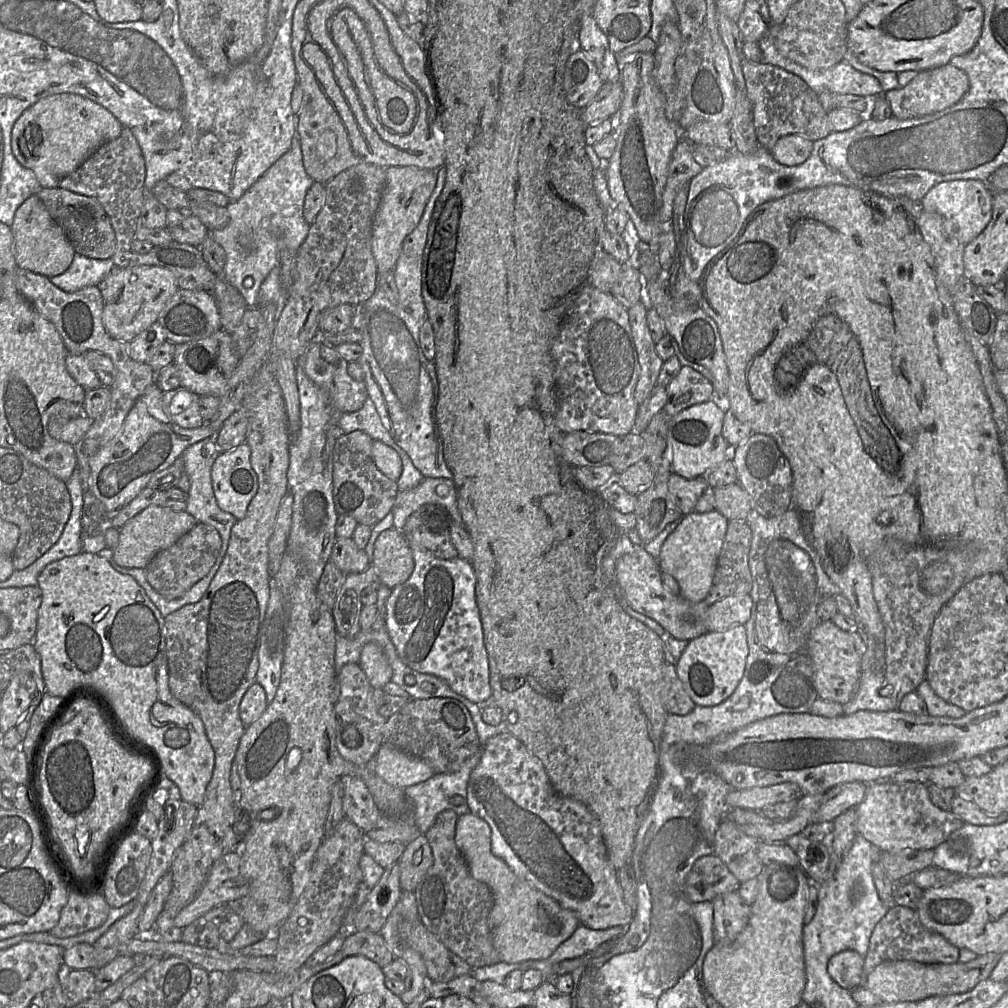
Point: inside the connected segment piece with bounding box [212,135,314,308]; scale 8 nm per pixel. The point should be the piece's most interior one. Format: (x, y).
(267, 221)

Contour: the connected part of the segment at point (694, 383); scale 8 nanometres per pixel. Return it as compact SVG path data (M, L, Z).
M688 366L681 367L666 389L667 402L663 410L671 417L690 406L707 402L715 395L712 382Z

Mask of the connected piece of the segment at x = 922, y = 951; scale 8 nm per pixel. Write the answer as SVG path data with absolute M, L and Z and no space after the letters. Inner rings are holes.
M893 906L872 933L868 953L865 957L862 986L866 987L867 975L882 962L916 961L924 964L953 964L959 961L959 953L959 948L921 923L916 909Z

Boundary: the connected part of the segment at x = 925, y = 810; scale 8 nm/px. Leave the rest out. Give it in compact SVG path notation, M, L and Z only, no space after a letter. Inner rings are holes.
M883 780L867 783L867 787L864 800L856 807L856 832L882 852L897 854L906 851L934 850L965 823L951 811L945 811L932 803L927 784L896 784L889 780Z

